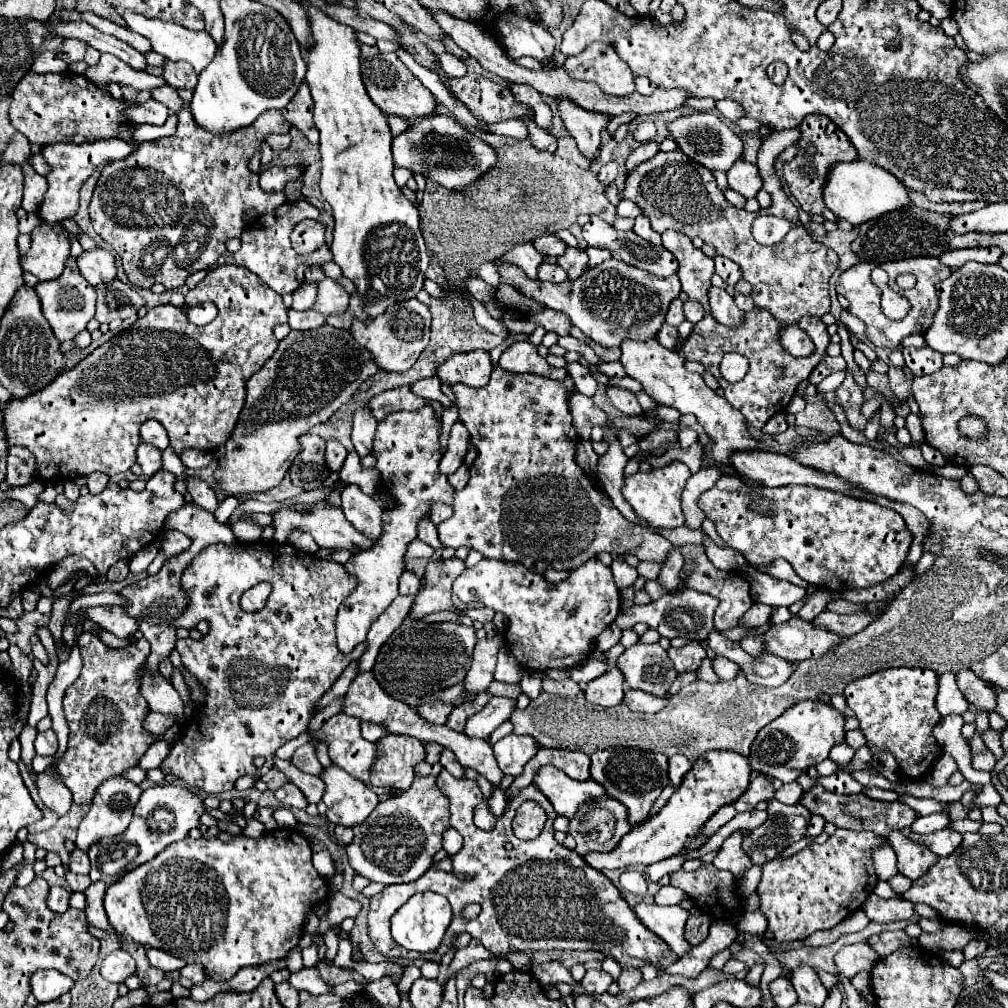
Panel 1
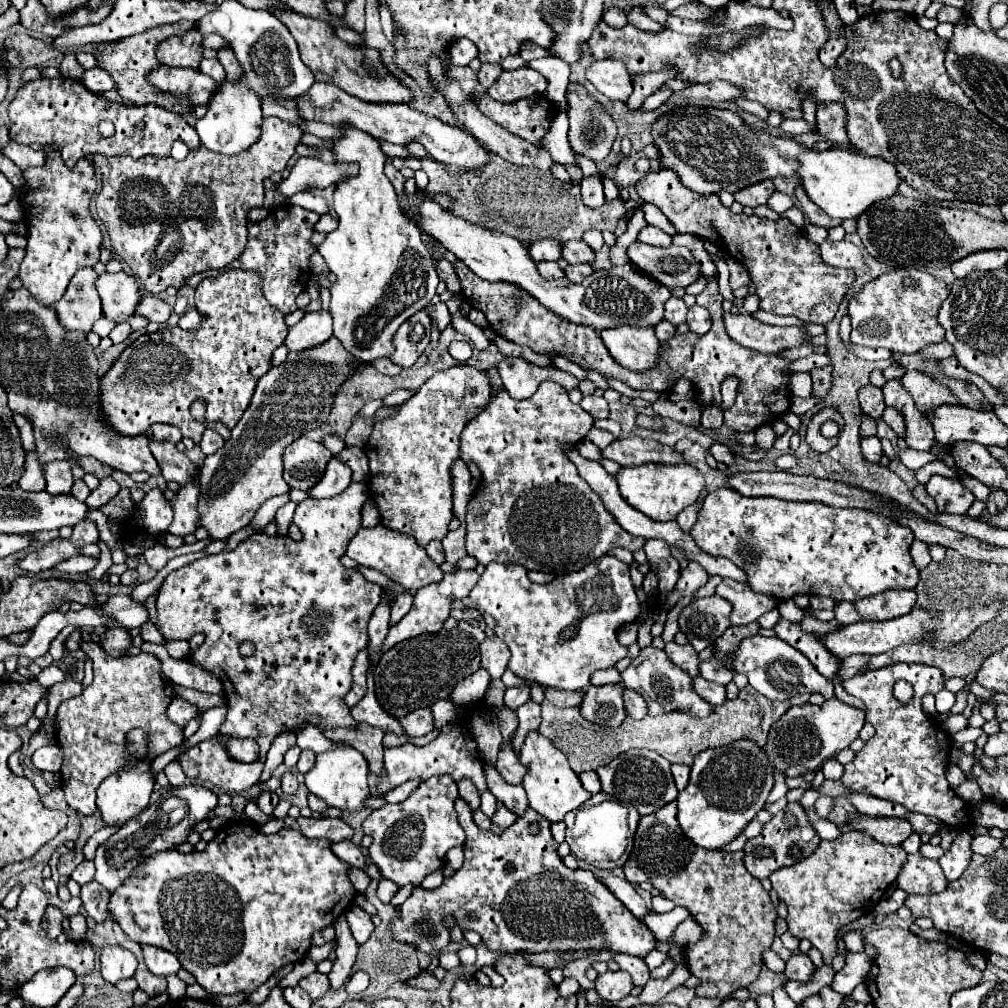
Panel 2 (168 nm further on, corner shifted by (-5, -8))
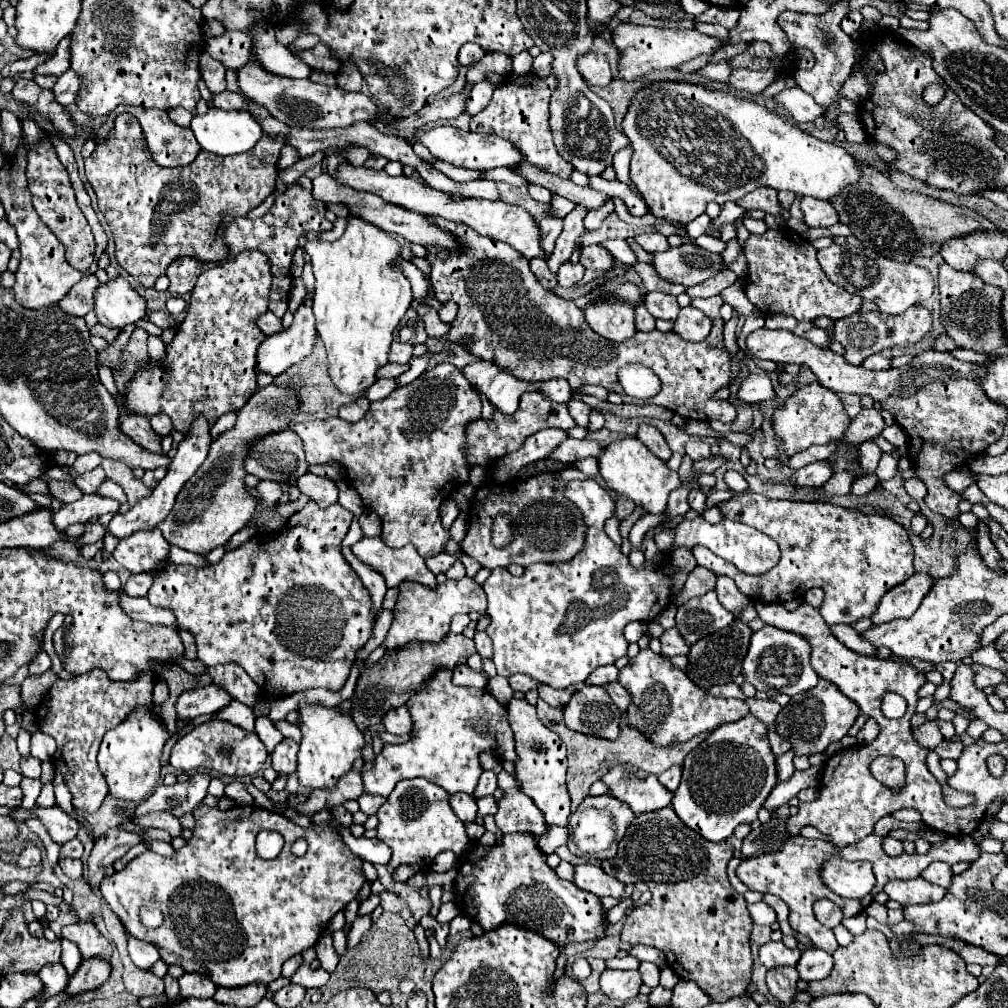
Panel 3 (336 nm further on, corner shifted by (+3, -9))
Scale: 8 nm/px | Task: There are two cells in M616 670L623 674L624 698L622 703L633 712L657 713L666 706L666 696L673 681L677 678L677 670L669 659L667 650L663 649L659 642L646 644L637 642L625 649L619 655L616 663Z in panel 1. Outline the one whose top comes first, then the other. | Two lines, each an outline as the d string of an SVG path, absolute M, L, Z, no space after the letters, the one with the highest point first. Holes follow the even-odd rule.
M637 642L626 648L614 664L623 674L626 686L657 697L668 696L669 688L678 675L667 650L659 642Z
M625 685L622 703L633 712L657 713L666 706L666 697L657 697Z

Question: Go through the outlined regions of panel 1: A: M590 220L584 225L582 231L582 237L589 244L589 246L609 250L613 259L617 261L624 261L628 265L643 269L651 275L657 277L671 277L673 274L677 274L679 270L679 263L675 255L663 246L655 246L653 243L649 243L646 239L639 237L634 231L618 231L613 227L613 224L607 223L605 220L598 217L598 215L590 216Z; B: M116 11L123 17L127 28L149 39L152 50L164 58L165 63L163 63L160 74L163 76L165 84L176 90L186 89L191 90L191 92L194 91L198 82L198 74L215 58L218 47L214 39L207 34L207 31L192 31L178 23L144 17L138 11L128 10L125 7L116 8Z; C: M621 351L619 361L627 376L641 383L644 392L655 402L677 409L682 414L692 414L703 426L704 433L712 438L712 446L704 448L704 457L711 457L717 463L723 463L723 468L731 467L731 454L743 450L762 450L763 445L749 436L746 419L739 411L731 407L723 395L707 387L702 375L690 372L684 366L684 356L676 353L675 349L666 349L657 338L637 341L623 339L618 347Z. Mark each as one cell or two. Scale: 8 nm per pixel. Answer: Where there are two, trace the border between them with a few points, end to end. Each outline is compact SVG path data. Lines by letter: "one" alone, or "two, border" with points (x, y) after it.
A: one
B: two, border (165, 60), (186, 61), (197, 74)
C: one

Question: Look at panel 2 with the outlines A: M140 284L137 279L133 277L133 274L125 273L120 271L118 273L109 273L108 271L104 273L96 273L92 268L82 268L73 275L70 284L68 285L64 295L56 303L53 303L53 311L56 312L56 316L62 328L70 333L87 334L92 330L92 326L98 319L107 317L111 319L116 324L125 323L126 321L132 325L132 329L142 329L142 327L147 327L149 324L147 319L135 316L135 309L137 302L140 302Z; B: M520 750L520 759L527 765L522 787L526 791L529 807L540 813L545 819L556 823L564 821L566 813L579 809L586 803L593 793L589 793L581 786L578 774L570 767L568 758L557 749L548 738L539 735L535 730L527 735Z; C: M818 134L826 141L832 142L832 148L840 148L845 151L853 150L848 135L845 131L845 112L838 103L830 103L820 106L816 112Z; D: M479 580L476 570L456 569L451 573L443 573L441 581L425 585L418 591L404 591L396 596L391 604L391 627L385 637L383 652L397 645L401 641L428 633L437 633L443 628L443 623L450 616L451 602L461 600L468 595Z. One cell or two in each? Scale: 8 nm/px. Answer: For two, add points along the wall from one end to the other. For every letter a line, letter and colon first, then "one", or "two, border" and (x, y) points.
A: two, border (98, 273), (94, 286), (100, 299), (103, 315)
B: one
C: one
D: two, border (415, 592), (409, 609), (397, 623), (391, 626)

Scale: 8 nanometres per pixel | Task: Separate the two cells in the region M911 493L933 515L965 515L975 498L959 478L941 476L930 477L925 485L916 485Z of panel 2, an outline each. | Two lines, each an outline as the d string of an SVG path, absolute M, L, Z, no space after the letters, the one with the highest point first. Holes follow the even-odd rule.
M933 476L925 487L928 495L936 501L939 513L965 515L975 498L959 478Z
M916 485L916 487L912 490L913 497L920 502L923 506L925 506L933 515L939 514L938 507L935 504L934 498L928 495L928 491L925 489L925 485Z

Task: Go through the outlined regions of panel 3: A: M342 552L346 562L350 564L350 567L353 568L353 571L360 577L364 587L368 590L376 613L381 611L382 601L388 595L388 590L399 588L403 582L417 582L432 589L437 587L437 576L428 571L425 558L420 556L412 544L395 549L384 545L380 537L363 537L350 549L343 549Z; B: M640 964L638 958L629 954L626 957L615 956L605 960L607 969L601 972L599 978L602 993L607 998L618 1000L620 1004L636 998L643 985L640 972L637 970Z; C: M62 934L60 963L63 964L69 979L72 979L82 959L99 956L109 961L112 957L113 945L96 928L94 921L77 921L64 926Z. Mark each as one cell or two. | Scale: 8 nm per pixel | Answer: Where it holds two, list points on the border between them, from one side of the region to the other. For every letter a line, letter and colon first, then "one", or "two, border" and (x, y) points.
A: two, border (350, 548), (362, 561), (373, 567), (384, 578), (388, 589)
B: two, border (607, 969), (622, 969), (636, 969)
C: two, border (63, 938), (69, 939), (77, 947), (83, 958)

